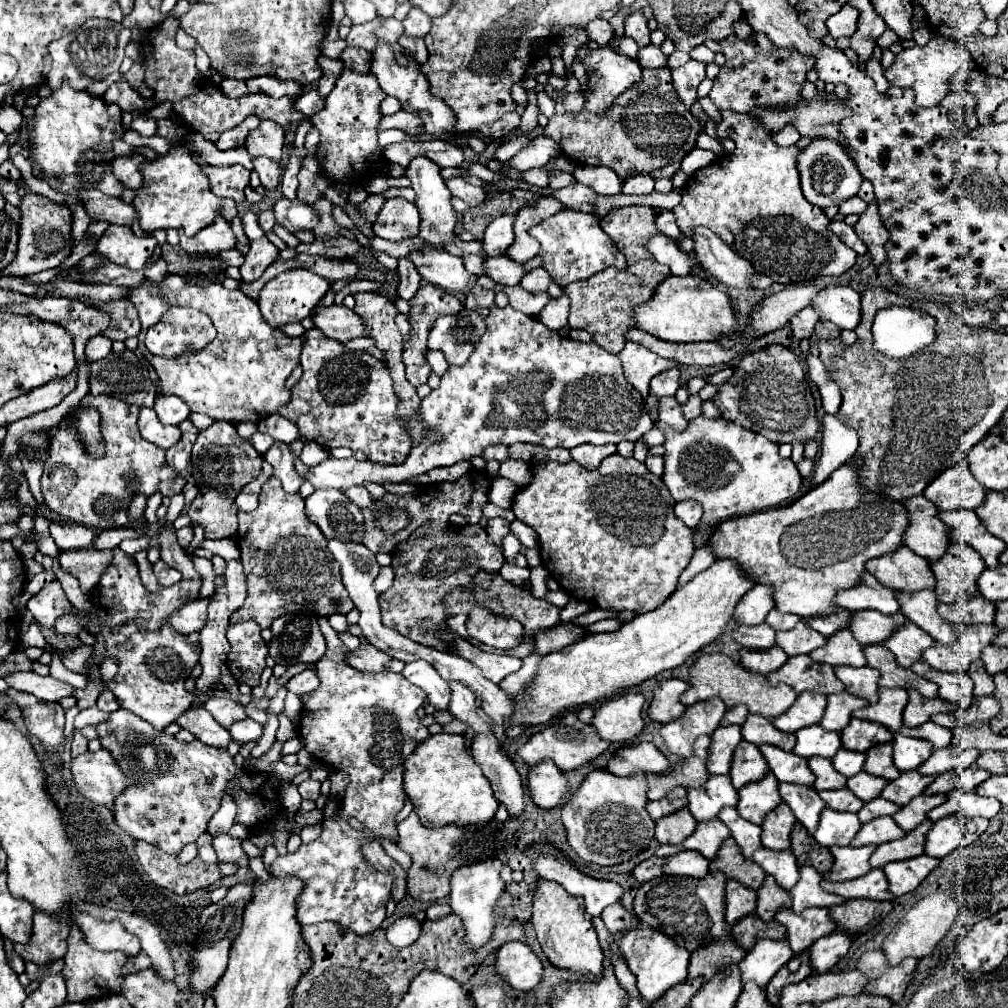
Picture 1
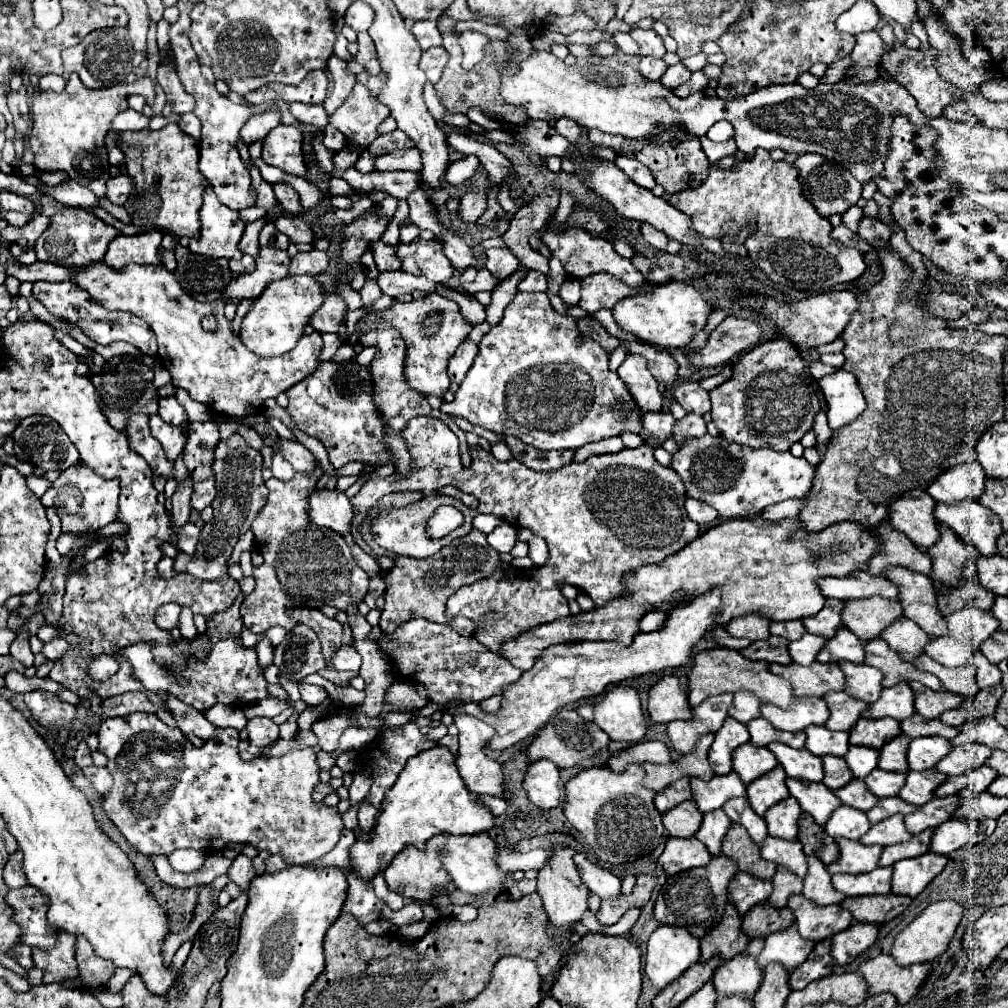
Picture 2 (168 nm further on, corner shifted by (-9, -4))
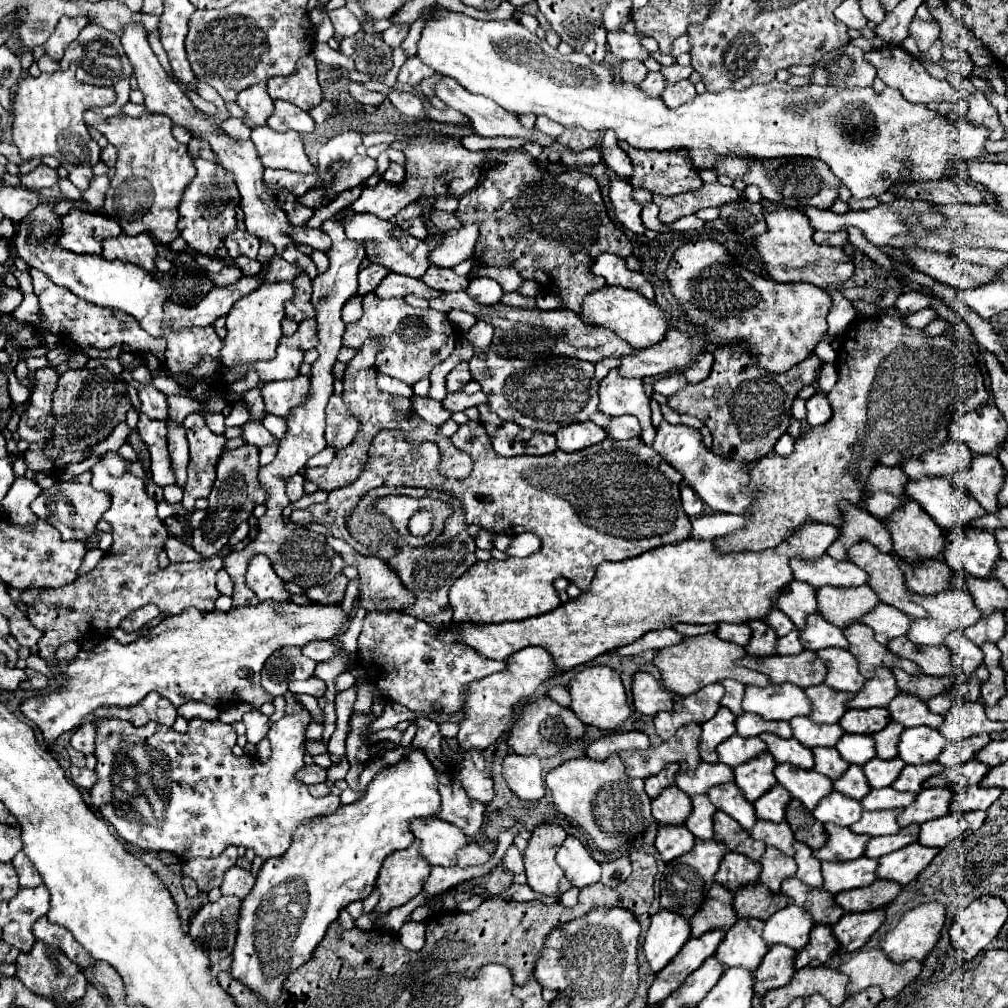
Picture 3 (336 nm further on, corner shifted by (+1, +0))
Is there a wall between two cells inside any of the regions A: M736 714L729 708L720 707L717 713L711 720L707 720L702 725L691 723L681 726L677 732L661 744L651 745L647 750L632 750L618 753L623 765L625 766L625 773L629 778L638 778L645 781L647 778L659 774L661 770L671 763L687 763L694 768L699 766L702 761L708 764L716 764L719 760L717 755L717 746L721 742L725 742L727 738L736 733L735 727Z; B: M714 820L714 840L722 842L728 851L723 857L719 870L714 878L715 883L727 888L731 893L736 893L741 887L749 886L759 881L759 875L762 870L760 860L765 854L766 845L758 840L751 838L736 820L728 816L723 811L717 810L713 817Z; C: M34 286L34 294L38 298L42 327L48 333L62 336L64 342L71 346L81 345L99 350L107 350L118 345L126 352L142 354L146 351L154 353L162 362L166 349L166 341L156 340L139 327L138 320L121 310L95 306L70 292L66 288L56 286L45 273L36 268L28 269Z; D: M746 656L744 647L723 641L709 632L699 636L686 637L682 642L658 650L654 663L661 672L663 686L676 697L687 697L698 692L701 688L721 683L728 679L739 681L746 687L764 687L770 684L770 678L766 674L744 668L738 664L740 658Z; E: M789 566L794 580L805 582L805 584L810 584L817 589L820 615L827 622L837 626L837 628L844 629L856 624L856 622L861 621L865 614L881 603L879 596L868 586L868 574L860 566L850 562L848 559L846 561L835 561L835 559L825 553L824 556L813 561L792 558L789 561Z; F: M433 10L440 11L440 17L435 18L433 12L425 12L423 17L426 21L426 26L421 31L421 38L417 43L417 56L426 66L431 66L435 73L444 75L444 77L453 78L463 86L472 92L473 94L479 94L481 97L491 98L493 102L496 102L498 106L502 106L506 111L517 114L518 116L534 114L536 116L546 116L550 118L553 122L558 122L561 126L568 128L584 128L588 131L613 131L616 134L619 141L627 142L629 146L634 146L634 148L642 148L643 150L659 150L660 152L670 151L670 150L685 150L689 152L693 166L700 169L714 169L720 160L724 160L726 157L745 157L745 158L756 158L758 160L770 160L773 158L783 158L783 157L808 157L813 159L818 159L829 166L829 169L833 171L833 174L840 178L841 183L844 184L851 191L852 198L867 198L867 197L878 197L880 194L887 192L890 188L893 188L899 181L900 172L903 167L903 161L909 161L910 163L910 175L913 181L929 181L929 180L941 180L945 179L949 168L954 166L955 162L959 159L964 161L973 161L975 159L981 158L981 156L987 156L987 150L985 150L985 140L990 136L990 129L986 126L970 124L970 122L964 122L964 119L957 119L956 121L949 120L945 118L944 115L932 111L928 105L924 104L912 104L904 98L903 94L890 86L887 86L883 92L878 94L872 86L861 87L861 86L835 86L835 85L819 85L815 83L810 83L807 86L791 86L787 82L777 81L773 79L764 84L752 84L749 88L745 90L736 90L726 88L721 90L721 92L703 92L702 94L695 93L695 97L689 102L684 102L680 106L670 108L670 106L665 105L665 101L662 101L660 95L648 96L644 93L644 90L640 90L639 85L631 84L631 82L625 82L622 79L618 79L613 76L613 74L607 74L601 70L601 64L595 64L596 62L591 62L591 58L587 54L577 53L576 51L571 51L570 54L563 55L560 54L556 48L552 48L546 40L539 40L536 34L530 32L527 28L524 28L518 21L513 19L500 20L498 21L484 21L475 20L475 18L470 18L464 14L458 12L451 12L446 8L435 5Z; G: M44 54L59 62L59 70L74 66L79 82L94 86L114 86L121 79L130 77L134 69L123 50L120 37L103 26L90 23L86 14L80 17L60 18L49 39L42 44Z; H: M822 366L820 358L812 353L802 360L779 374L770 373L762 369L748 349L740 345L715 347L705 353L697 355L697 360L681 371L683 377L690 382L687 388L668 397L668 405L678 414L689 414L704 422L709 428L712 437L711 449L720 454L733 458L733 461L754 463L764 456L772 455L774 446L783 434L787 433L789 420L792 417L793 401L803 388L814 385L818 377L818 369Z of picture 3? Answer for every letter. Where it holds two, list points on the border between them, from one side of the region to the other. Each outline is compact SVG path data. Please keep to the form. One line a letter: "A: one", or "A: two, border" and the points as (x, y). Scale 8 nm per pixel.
A: two, border (701, 725), (697, 747), (698, 754), (702, 760)
B: two, border (728, 851), (737, 851), (759, 863)
C: one
D: one
E: two, border (867, 585), (842, 587), (824, 585), (817, 589)
F: one
G: two, border (89, 22), (64, 49), (59, 61)
H: two, border (712, 350), (713, 363), (710, 374), (696, 383), (690, 383)

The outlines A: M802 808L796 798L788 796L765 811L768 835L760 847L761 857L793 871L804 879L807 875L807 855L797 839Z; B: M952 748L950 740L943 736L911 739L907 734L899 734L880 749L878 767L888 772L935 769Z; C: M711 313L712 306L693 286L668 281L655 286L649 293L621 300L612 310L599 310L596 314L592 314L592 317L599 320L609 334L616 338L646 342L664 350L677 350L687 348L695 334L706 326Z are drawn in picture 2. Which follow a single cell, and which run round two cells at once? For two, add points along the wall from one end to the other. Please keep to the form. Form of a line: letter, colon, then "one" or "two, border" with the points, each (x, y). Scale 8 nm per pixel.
A: two, border (768, 835), (785, 839), (796, 839)
B: two, border (912, 739), (906, 751), (906, 762), (909, 770)
C: two, border (612, 310), (611, 315), (614, 321), (638, 340)

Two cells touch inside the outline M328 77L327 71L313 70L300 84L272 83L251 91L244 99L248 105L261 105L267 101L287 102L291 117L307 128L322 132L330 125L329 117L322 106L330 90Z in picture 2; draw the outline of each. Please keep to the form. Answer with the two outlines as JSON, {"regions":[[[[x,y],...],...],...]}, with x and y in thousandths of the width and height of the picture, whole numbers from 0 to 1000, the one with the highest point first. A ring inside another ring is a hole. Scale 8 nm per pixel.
{"regions":[[[[311,69],[305,76],[295,84],[282,84],[270,82],[251,89],[242,98],[246,104],[259,104],[265,100],[280,100],[289,103],[300,101],[300,103],[319,104],[325,94],[326,72],[321,69]]],[[[290,101],[286,103],[286,109],[289,116],[293,117],[295,121],[299,121],[305,127],[313,128],[315,131],[319,131],[324,124],[327,124],[326,116],[324,116],[319,104]]]]}

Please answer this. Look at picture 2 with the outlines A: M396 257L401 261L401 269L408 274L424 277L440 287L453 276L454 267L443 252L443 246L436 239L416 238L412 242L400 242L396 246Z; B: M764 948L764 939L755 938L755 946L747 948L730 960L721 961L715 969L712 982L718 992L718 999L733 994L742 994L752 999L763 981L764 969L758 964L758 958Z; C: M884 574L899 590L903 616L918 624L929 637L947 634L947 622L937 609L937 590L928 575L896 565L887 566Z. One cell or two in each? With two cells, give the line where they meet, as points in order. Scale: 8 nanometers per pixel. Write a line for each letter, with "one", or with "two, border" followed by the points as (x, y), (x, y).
A: one
B: one
C: one

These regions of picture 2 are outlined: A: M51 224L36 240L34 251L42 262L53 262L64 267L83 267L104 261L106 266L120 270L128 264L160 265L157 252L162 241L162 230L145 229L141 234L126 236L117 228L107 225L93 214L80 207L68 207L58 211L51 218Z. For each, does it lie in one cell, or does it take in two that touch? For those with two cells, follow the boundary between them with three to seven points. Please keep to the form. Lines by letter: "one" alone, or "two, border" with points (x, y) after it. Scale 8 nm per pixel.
A: two, border (120, 234), (108, 244), (103, 256), (104, 260)

